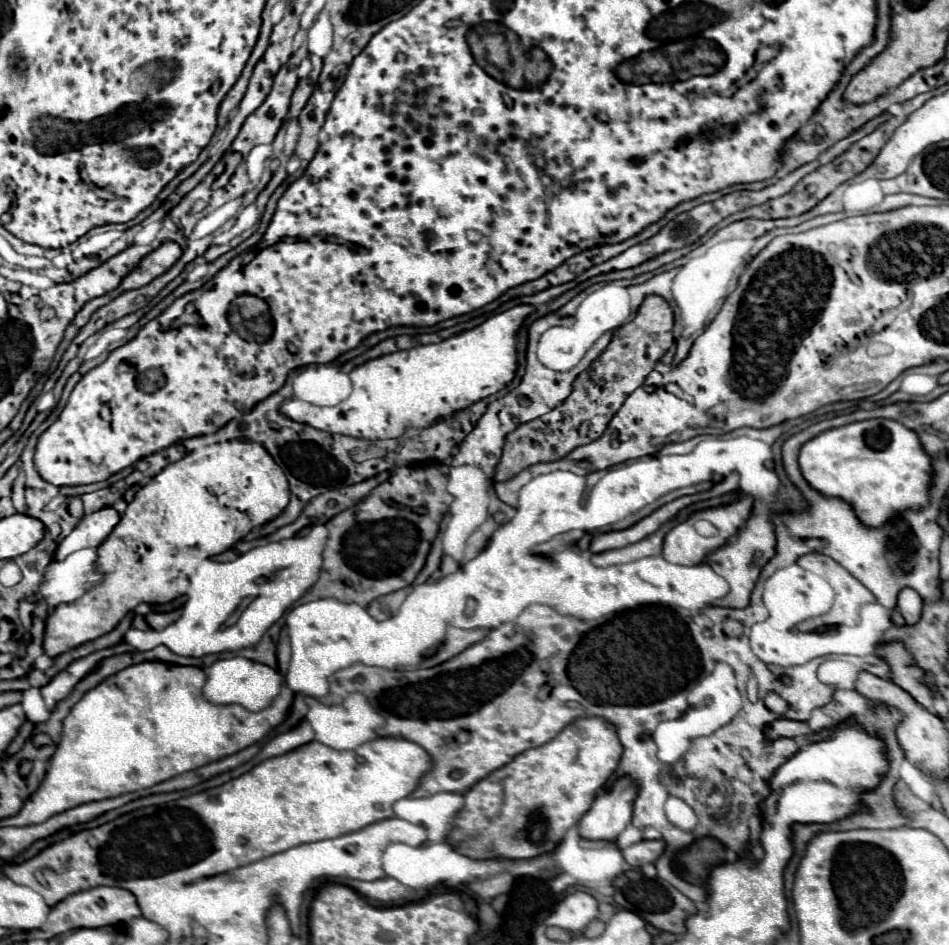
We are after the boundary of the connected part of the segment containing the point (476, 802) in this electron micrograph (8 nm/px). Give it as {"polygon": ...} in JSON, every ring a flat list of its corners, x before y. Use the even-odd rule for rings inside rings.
{"polygon":[[601,717,575,719,571,725,567,725,557,737,553,737,545,745,517,755,511,763,493,771,489,777,473,785,471,791,465,795,465,807,457,813,453,821,449,843,459,853,467,853,469,857,477,857,477,859,485,859,485,857,533,859,549,849,555,849,563,841,567,829,573,827,589,811,597,791,605,785,605,781,617,769,621,753,623,753,623,747,617,735,617,727,613,727,613,723],[531,813,539,813,549,825,547,841,543,847,537,847,527,839,525,827]]}

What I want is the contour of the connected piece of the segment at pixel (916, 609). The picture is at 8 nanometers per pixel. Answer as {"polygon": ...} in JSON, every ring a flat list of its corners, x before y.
{"polygon":[[905,587,901,589,899,597,897,597,897,609,901,611,901,615,905,617,907,623,917,623,919,615,921,615,921,607,923,607,923,599,917,591]]}

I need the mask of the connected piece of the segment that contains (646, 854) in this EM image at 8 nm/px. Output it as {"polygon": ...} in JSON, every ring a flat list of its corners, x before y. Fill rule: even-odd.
{"polygon":[[639,841,627,849,623,849,623,857,629,865,641,867,645,863,653,863,661,851,663,851,663,841]]}

